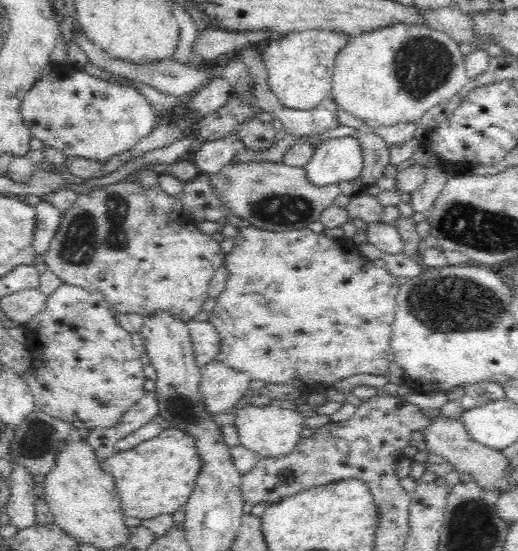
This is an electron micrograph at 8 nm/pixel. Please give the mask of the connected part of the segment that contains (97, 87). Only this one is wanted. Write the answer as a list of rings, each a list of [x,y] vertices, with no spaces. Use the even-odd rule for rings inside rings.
[[[52,71],[41,76],[23,99],[20,114],[32,136],[67,157],[107,161],[133,149],[157,125],[157,107],[137,88],[111,83],[78,71]]]

